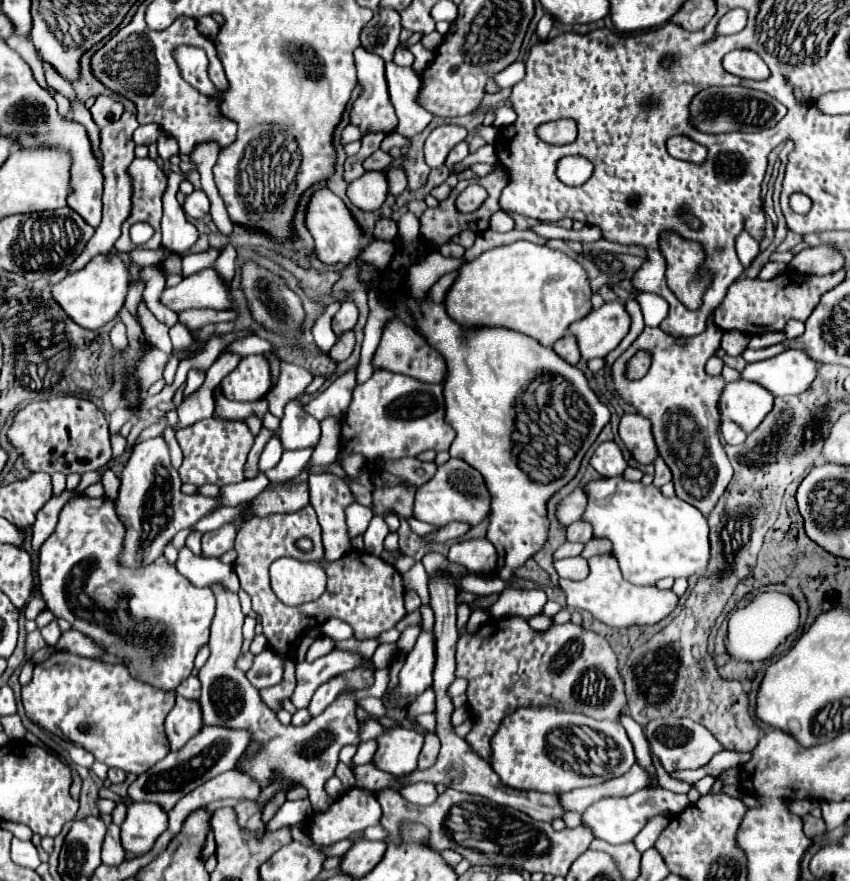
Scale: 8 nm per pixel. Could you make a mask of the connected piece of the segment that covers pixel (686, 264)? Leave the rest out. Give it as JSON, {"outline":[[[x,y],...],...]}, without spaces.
{"outline":[[[665,233],[661,237],[661,251],[667,259],[667,285],[685,307],[697,309],[705,289],[711,284],[711,274],[697,279],[699,267],[705,259],[701,245],[681,239],[675,233]]]}

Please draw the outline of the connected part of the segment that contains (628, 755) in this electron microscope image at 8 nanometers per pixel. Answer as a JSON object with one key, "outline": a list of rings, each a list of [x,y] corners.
{"outline":[[[603,721],[603,733],[605,733],[607,737],[611,737],[611,739],[617,743],[617,747],[619,747],[619,751],[621,751],[621,755],[623,755],[621,765],[617,765],[617,771],[613,769],[613,771],[611,771],[607,777],[603,777],[603,779],[615,777],[615,775],[619,775],[619,773],[621,773],[621,775],[627,773],[627,771],[631,769],[631,765],[635,763],[635,755],[633,755],[633,745],[631,745],[631,741],[629,741],[625,729],[623,729],[619,723]]]}

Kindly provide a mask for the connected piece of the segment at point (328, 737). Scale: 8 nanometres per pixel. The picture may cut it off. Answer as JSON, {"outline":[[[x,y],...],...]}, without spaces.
{"outline":[[[215,583],[211,585],[211,591],[217,599],[217,611],[211,623],[211,637],[209,637],[209,659],[199,669],[199,681],[201,681],[201,711],[203,711],[203,723],[215,723],[223,727],[249,727],[253,733],[253,739],[261,741],[261,751],[247,763],[237,765],[247,775],[251,775],[255,781],[259,781],[261,787],[269,785],[269,777],[277,771],[283,775],[283,779],[295,779],[301,781],[303,787],[309,791],[309,801],[313,803],[313,811],[323,811],[333,801],[323,785],[325,781],[335,773],[335,767],[339,763],[339,751],[345,745],[359,745],[357,731],[359,721],[355,717],[355,697],[351,689],[345,689],[337,695],[337,699],[319,715],[313,717],[303,727],[291,727],[279,723],[275,711],[267,707],[259,695],[259,691],[249,683],[245,673],[235,669],[235,661],[241,653],[241,627],[243,627],[243,613],[239,607],[237,593],[227,591],[223,585]]]}

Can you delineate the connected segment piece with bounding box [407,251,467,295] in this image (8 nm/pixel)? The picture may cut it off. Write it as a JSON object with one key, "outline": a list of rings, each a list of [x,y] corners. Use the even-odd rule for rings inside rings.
{"outline":[[[433,251],[429,257],[425,257],[419,265],[409,269],[409,291],[413,295],[423,295],[439,277],[443,277],[449,271],[457,271],[467,261],[461,259],[445,259],[437,251]]]}

